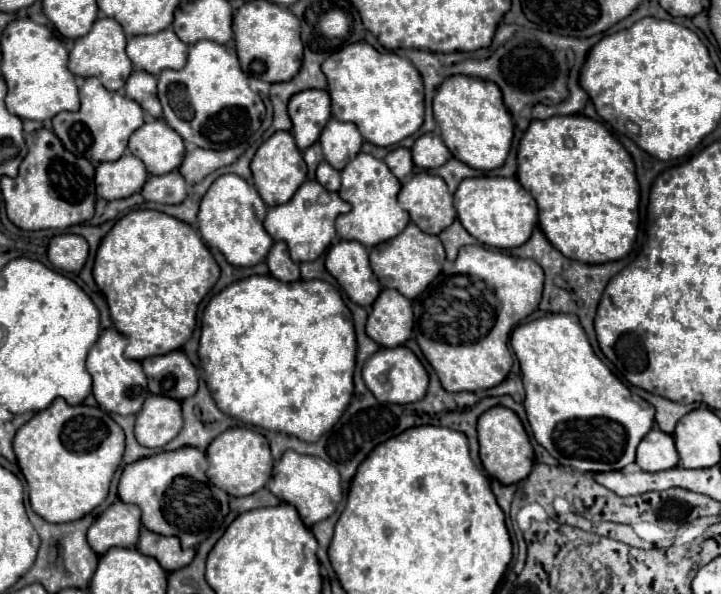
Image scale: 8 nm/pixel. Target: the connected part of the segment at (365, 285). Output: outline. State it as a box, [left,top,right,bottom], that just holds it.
[325,240,381,308]

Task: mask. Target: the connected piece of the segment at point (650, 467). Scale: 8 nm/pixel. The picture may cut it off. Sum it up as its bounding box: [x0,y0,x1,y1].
[637,428,679,472]

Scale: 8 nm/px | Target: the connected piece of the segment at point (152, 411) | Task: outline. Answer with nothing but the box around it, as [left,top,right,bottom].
[135,396,183,448]

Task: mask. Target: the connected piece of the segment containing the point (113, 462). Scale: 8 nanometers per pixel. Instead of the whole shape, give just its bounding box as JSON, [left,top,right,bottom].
[13,398,125,522]

